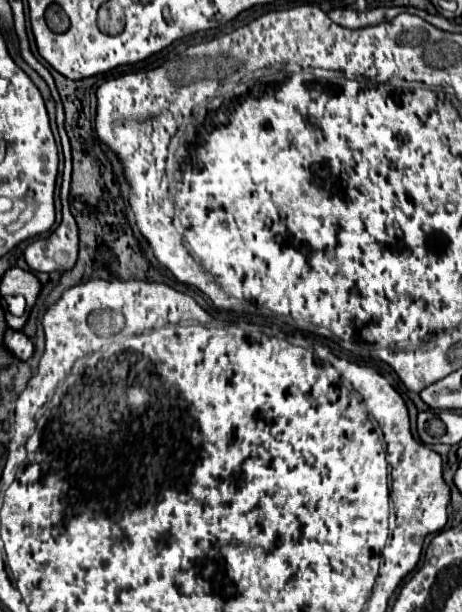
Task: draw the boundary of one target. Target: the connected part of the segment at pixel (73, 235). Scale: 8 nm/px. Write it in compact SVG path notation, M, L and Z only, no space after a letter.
M68 185L60 187L60 201L62 201L62 221L60 225L46 237L32 241L26 251L24 259L30 269L52 273L52 271L68 271L74 267L78 257L78 229L76 221L68 209Z

